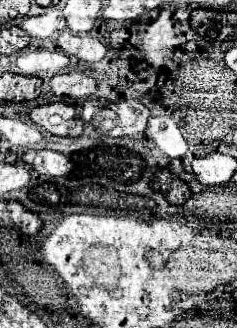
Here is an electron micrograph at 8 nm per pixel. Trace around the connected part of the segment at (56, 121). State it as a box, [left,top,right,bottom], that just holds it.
[30,103,84,137]

